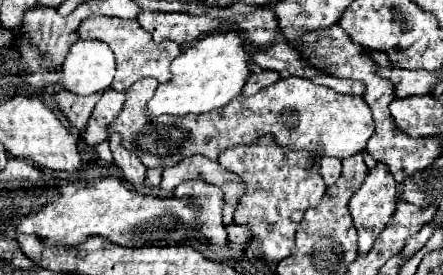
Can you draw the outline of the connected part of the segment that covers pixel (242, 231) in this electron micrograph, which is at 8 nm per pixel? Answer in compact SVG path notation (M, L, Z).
M235 223L227 225L227 233L229 233L229 241L233 241L233 243L245 243L251 237L251 233L245 225L235 225Z

